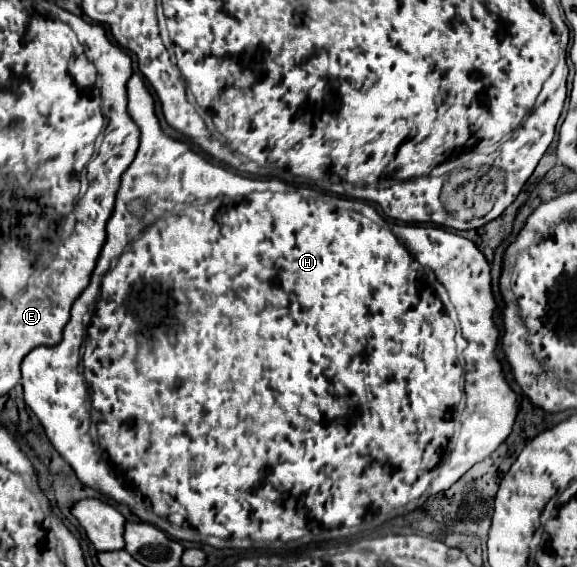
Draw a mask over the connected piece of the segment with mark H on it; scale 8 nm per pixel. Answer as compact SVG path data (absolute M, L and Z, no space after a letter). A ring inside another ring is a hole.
M134 72L126 87L129 92L129 114L141 128L141 146L133 164L121 178L114 210L107 222L107 242L101 254L107 258L119 258L119 264L103 277L101 296L95 305L97 312L93 312L91 326L87 328L87 350L83 354L83 362L79 346L83 344L85 328L81 328L81 332L65 332L64 328L61 344L53 348L39 346L21 362L25 402L43 424L45 434L55 450L75 470L77 478L95 490L101 488L99 482L109 480L107 476L115 478L115 486L125 492L129 504L135 506L137 502L137 506L145 506L139 518L143 522L155 524L177 540L209 542L205 540L207 536L219 536L223 540L249 538L253 540L255 548L267 547L275 540L289 542L299 538L303 538L304 545L321 544L331 539L355 536L359 531L375 529L387 520L419 508L429 496L449 488L449 484L457 482L463 472L485 460L501 442L505 442L517 416L517 394L509 386L503 374L503 364L495 354L499 342L499 328L495 324L497 302L491 290L491 266L483 252L471 240L447 232L445 228L407 224L389 226L385 220L373 220L373 214L367 214L363 208L353 208L351 204L343 208L337 206L333 198L329 202L321 200L317 198L318 192L311 189L295 187L277 178L243 177L225 170L223 166L207 162L185 142L173 140L161 130L155 116L153 96L139 74ZM429 270L433 270L435 280L445 286L451 302L455 304L461 332L467 340L463 366L467 396L465 408L459 417L461 428L455 444L455 410L461 400L461 364L457 360L453 342L453 322L433 290Z

